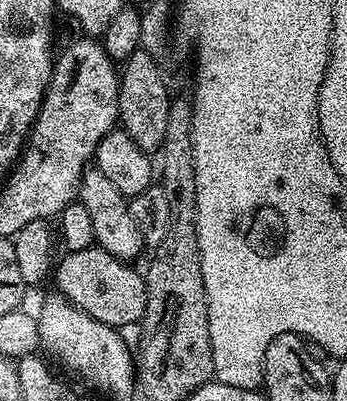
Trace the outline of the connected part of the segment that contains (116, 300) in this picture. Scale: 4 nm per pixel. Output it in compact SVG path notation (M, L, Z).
M100 246L80 250L67 250L64 258L58 259L53 270L53 282L60 295L72 305L85 311L101 324L124 328L134 327L143 321L147 303L147 280L134 269L132 263L123 262L117 256L105 252Z

